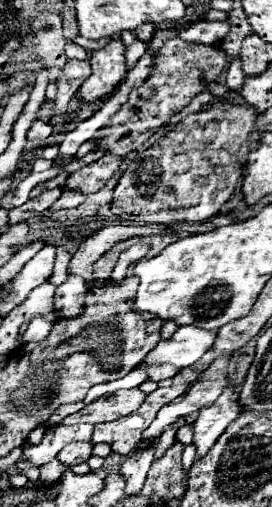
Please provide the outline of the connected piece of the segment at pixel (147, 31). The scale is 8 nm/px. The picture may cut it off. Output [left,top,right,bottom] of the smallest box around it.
[132,23,156,45]

